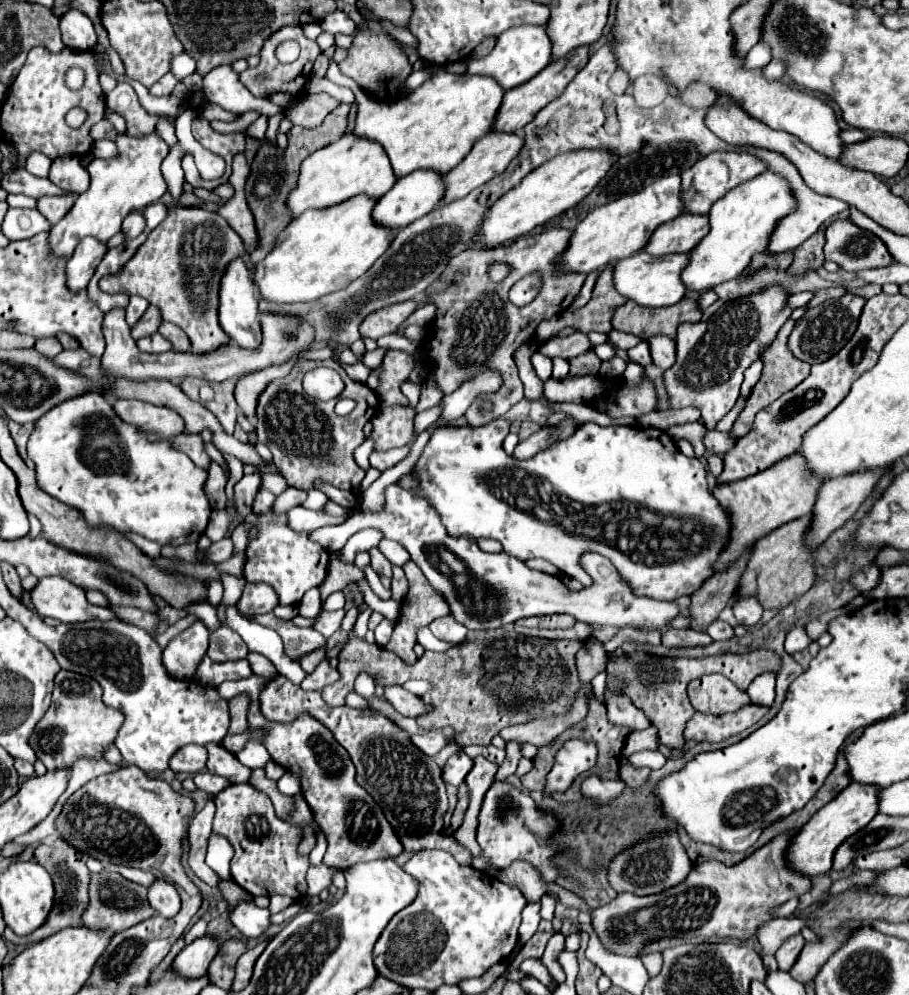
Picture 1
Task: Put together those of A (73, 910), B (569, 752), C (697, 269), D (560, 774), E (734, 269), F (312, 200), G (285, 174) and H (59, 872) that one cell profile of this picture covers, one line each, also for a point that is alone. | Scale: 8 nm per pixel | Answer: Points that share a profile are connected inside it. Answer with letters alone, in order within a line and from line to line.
A H
B D
C E
F
G

